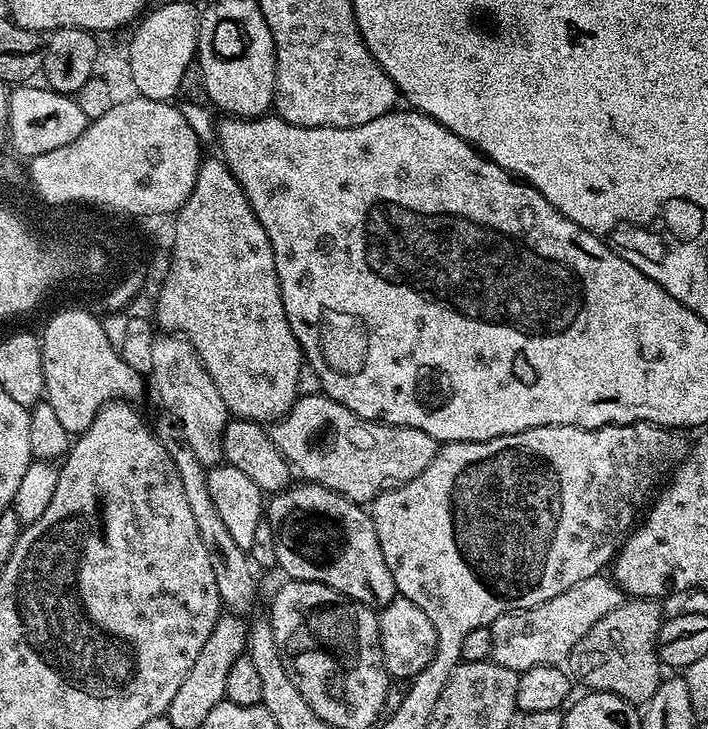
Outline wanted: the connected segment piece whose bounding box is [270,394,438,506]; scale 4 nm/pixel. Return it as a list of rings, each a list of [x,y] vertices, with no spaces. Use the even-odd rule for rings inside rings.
[[[323,394],[301,395],[292,409],[271,425],[270,435],[274,446],[299,475],[304,475],[301,477],[305,481],[334,490],[361,506],[375,500],[389,486],[404,484],[422,474],[438,451],[438,441],[423,430],[363,420]]]

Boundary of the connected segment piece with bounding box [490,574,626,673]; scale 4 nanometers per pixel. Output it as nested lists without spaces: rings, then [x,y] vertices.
[[[607,575],[582,578],[582,582],[574,582],[574,586],[570,586],[570,590],[562,590],[562,594],[554,594],[554,598],[550,598],[538,606],[520,608],[517,612],[507,612],[498,617],[490,626],[492,630],[490,659],[492,663],[501,664],[518,673],[530,670],[535,664],[563,665],[567,661],[568,655],[572,653],[572,648],[578,646],[578,642],[582,642],[582,634],[586,634],[586,630],[590,630],[590,626],[594,626],[594,622],[606,618],[606,614],[610,614],[610,610],[618,610],[618,606],[624,603],[625,599],[625,593],[621,592],[615,580]]]

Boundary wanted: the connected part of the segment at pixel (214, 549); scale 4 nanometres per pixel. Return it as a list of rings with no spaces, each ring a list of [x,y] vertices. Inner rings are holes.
[[[177,447],[172,452],[172,460],[176,463],[178,478],[182,478],[182,490],[186,490],[186,502],[190,505],[190,514],[194,514],[194,522],[198,522],[198,534],[202,534],[202,542],[206,546],[206,554],[210,554],[210,566],[214,566],[214,582],[218,582],[218,594],[221,605],[229,613],[245,614],[252,608],[256,600],[257,569],[249,559],[249,553],[226,530],[226,524],[218,515],[218,508],[210,498],[208,490],[208,473],[205,465],[194,458],[190,449]]]

